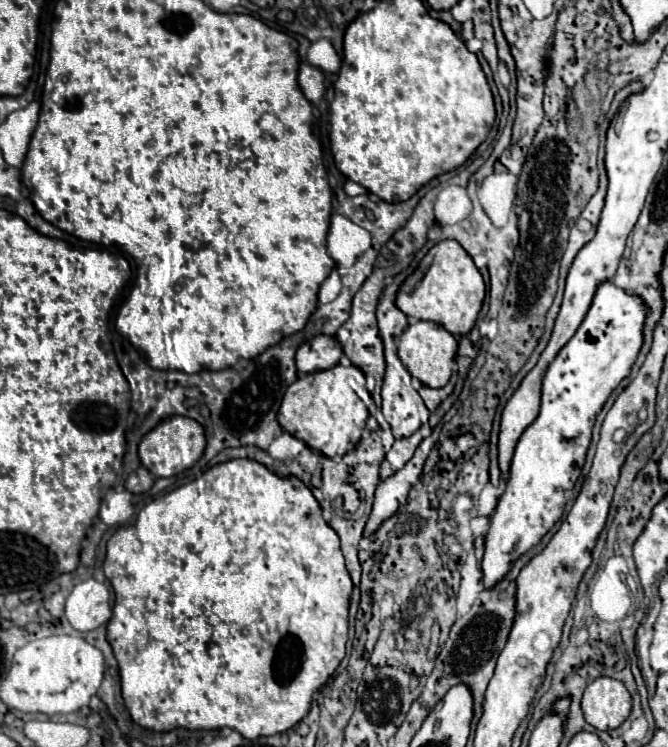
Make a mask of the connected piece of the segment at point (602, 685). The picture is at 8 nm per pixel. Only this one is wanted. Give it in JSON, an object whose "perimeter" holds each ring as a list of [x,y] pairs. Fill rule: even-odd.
{"perimeter":[[[610,677],[594,679],[582,697],[582,711],[586,721],[600,729],[616,729],[620,727],[632,709],[632,697],[626,687]]]}

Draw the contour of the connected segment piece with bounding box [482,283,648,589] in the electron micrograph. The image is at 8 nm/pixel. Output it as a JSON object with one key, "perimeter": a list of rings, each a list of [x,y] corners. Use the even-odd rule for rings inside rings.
{"perimeter":[[[602,283],[576,335],[550,363],[542,381],[540,413],[534,423],[526,427],[514,449],[506,489],[490,517],[490,527],[484,537],[484,589],[492,589],[492,585],[508,573],[512,563],[534,547],[564,515],[566,491],[574,487],[584,467],[596,413],[620,381],[630,375],[644,343],[642,329],[646,315],[648,305],[642,297],[614,283]]]}

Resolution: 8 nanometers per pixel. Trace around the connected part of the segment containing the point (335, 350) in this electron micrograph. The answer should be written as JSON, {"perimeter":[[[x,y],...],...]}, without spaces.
{"perimeter":[[[316,335],[312,341],[306,341],[296,351],[296,367],[302,373],[314,373],[332,369],[342,355],[342,347],[336,337]]]}

